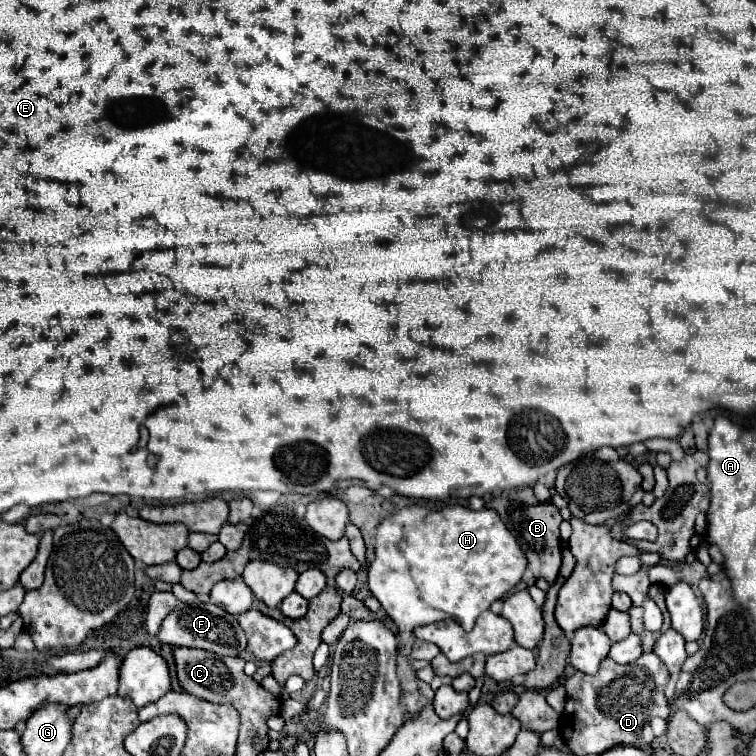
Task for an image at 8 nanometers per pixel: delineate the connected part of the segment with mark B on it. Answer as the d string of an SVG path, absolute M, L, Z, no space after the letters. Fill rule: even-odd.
M495 492L485 502L485 506L497 510L497 514L501 516L501 520L509 528L509 532L515 536L515 540L519 542L519 546L525 550L527 560L529 560L529 568L535 574L535 578L545 578L551 584L557 578L557 572L561 568L559 524L563 522L563 518L559 514L559 508L555 504L551 504L551 502L527 506L527 504L521 504L521 502L511 500L505 492Z

